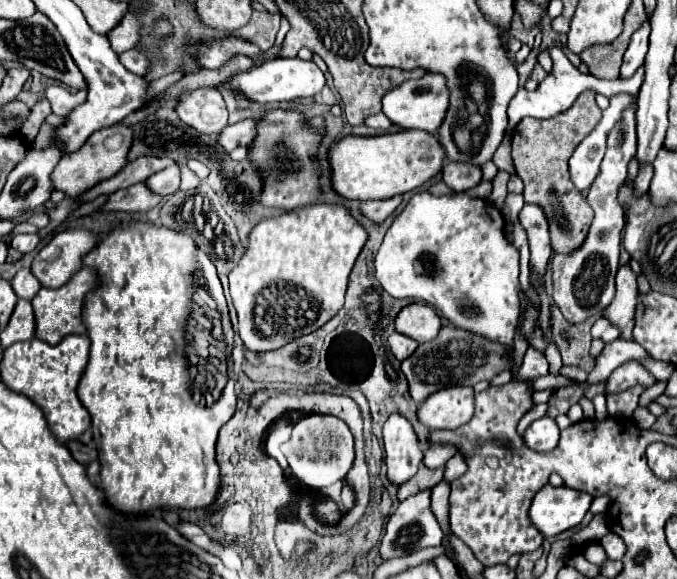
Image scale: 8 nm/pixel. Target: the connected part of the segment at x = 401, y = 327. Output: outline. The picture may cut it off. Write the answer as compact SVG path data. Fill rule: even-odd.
M420 302L404 306L394 320L394 328L398 334L410 336L420 344L434 340L440 326L442 326L442 320L438 312L432 306L420 304Z

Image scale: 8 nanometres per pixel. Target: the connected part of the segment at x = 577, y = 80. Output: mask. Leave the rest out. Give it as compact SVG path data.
M548 48L550 56L552 56L552 72L548 72L548 76L538 84L538 88L534 92L528 92L524 88L520 88L516 92L516 96L510 100L510 106L508 106L508 132L512 132L516 128L516 124L526 118L526 116L532 116L532 118L550 118L554 114L560 114L564 110L570 108L570 104L574 104L574 100L578 98L578 94L586 92L586 90L592 90L596 94L604 94L604 96L614 96L614 94L622 94L622 92L630 92L630 94L636 94L638 88L642 86L642 80L644 80L644 66L642 65L636 74L630 78L630 80L602 80L602 78L596 78L592 74L582 74L576 66L570 64L570 60L566 58L566 54L560 50L560 48Z

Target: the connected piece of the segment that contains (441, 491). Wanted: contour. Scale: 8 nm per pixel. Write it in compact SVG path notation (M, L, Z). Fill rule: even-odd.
M442 480L438 486L432 488L432 512L436 514L444 534L448 534L448 530L450 530L450 524L446 522L448 520L448 496L450 496L448 480Z

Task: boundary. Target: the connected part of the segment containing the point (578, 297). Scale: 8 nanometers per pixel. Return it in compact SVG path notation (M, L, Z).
M636 106L626 108L618 124L608 132L608 146L600 166L600 174L588 190L588 204L594 210L592 226L586 240L570 254L556 254L552 258L554 272L554 302L570 322L582 322L592 314L598 314L614 300L614 276L620 258L620 240L624 228L624 210L618 206L618 188L626 180L630 160L636 156Z

